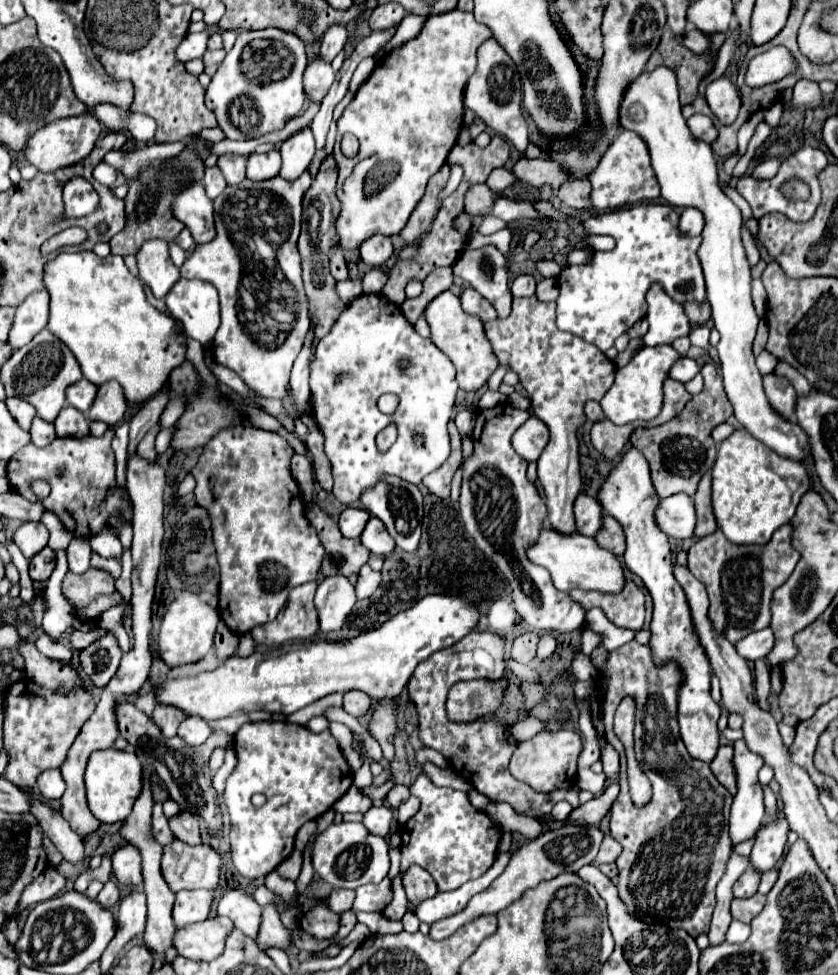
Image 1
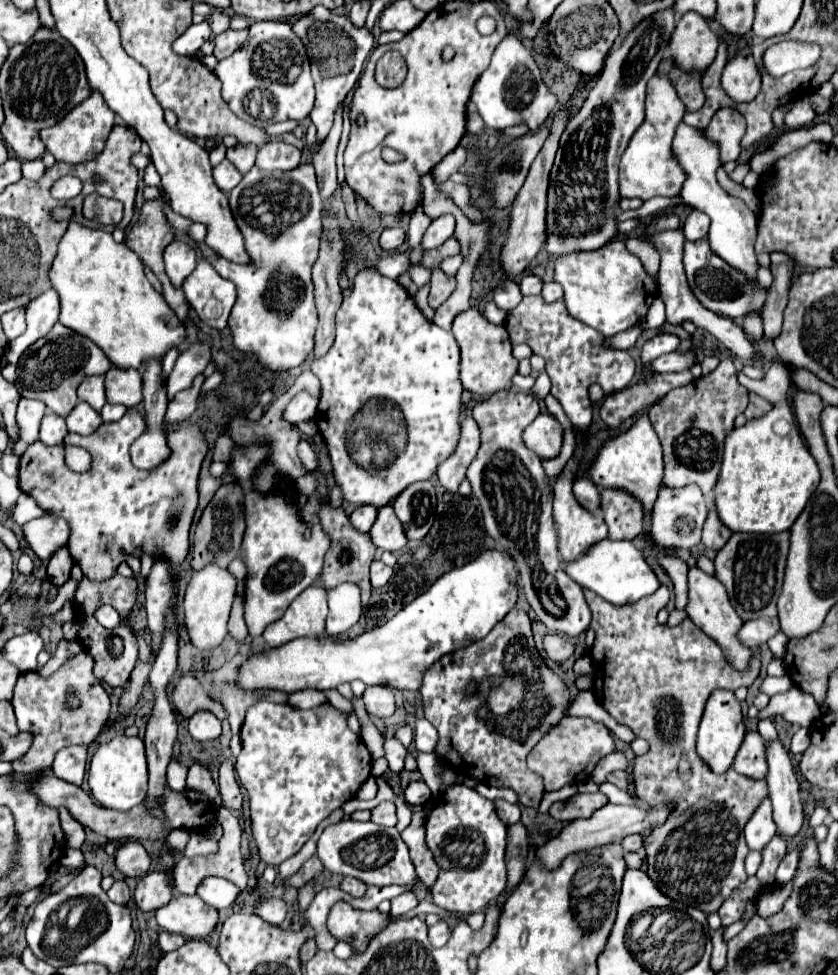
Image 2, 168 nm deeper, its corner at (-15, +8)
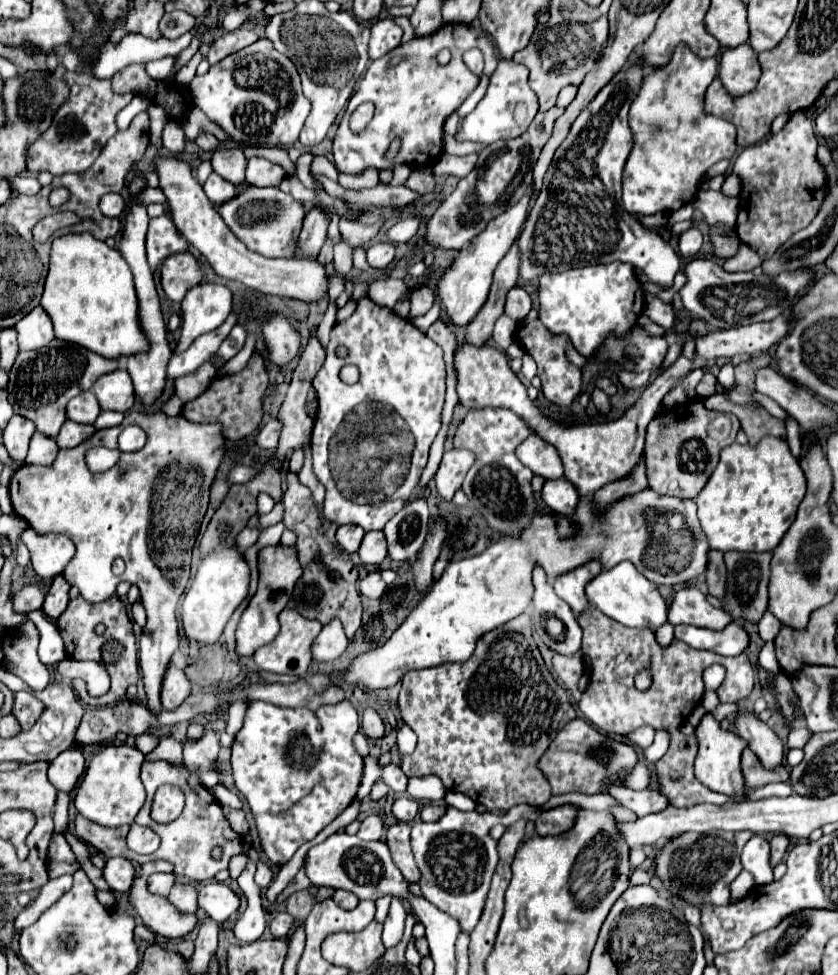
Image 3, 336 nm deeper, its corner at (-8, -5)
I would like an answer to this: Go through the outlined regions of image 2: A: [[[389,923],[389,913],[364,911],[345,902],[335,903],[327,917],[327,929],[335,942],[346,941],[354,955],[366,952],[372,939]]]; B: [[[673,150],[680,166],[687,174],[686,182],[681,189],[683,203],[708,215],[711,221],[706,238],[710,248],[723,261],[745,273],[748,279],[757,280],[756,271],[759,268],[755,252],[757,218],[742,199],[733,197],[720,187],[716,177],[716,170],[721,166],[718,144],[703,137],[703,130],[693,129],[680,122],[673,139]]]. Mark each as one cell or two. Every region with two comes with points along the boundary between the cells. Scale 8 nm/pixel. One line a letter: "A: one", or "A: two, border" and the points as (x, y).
A: one
B: one

